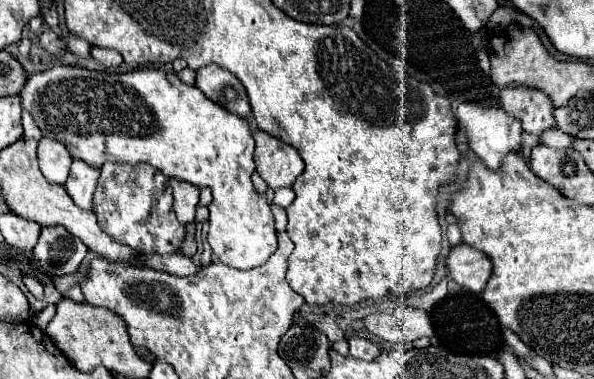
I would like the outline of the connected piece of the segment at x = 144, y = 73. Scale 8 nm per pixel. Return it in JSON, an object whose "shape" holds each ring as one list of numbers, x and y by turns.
{"shape":[[58,64,44,72,32,74,22,90,22,108,34,116,36,124,46,138,62,142,72,158,100,168,106,162,148,162,170,178,178,178,198,188,212,188,214,200,210,206,210,230,208,242,218,260,234,268,254,268,268,260,276,250,276,228,266,194,256,192,250,176,256,170,254,164,254,140,248,120,230,114,214,104,200,88,180,82,174,72,158,68,134,68,124,74,94,72,80,66]]}

